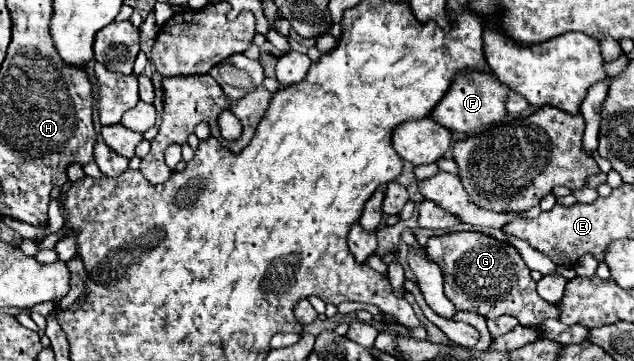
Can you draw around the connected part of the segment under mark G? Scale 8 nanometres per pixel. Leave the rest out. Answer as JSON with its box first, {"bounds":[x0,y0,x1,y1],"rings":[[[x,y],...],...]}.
{"bounds":[425,231,559,327],"rings":[[[459,231],[431,237],[425,251],[443,271],[447,299],[461,311],[473,311],[485,319],[511,315],[525,327],[537,327],[545,319],[559,317],[557,305],[547,303],[537,295],[531,271],[515,247],[503,245],[481,233]]]}

